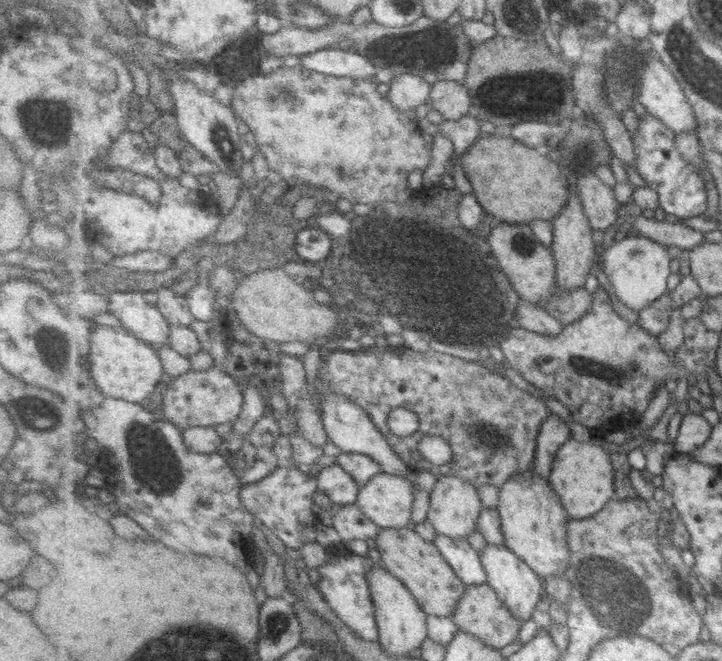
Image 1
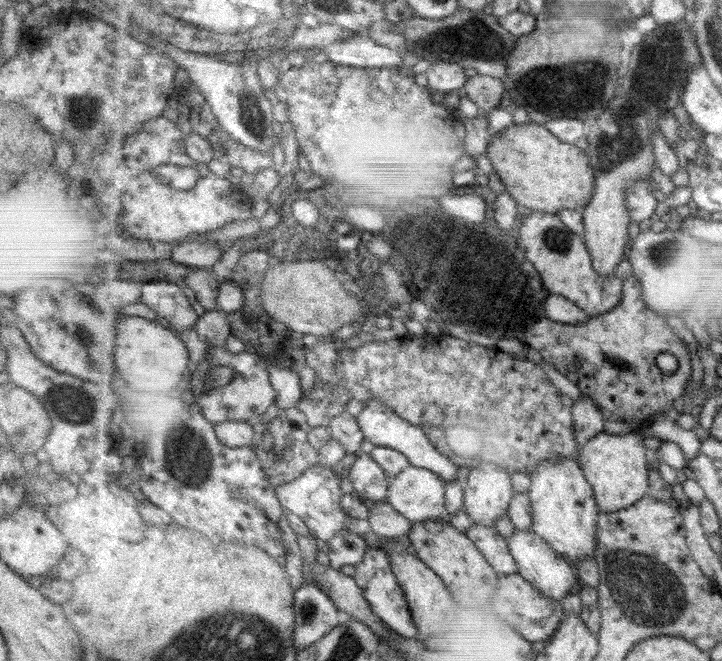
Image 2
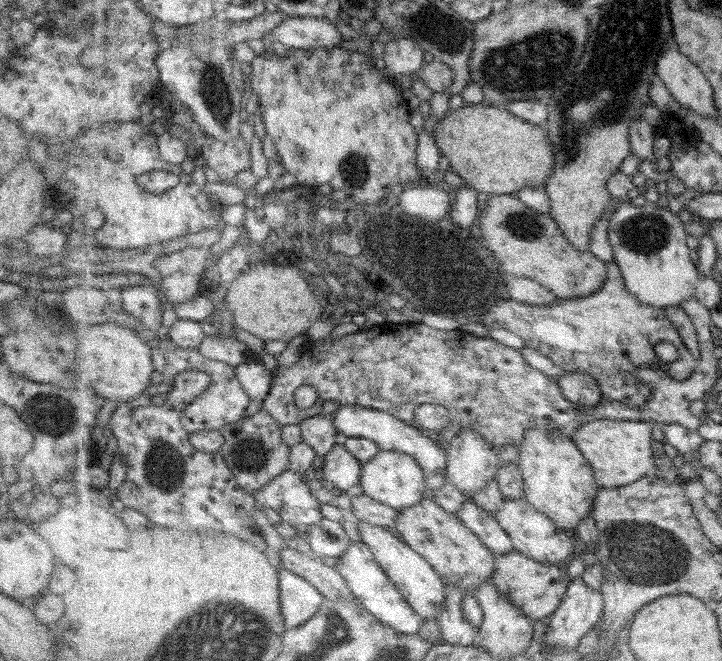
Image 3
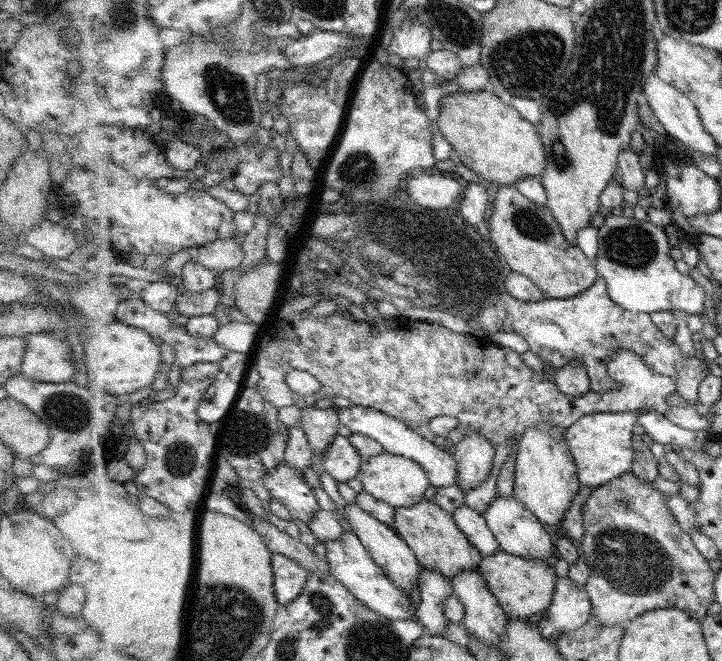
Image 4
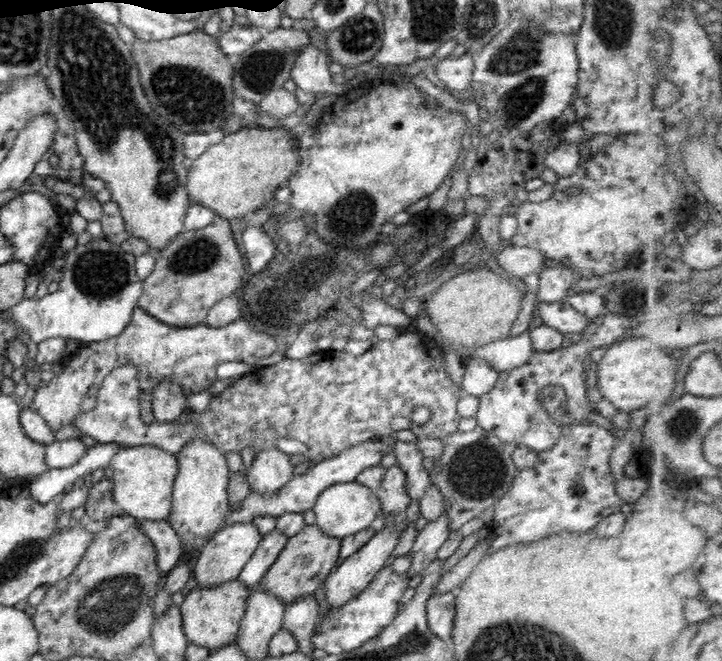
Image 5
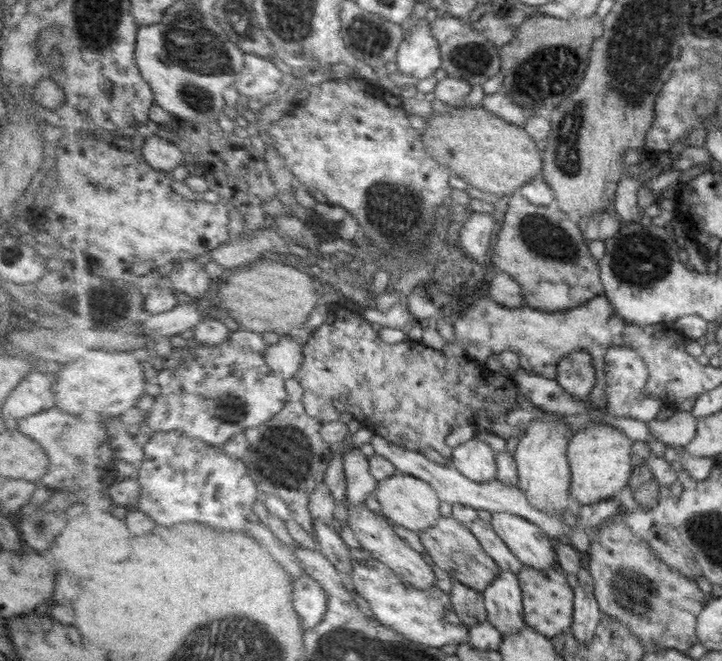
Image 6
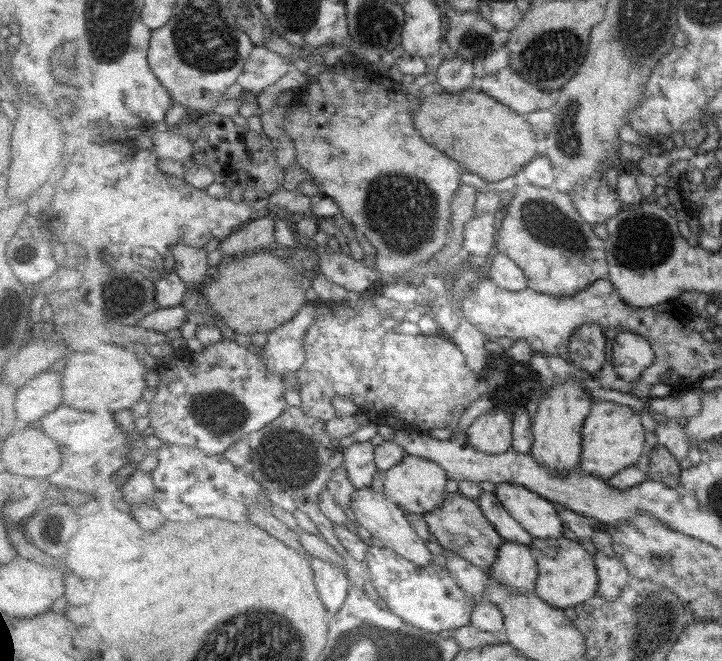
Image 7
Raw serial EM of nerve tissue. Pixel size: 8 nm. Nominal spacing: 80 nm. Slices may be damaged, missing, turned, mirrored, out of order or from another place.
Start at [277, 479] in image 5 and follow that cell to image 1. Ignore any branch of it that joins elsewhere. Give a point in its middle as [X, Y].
[457, 504]

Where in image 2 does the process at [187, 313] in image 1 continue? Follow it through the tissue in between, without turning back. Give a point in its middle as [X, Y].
[202, 282]

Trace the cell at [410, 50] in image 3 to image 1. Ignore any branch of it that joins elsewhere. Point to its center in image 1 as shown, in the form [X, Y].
[408, 92]

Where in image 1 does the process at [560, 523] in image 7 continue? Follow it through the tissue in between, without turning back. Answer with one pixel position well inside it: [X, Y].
[516, 584]

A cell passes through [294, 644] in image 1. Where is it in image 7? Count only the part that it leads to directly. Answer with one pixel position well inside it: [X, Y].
[333, 581]

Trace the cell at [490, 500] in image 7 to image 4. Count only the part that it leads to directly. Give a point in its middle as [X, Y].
[472, 522]

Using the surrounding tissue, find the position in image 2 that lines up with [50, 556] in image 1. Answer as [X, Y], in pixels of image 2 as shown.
[82, 547]

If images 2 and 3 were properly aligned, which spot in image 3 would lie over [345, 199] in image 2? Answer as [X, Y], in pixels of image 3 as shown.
[312, 199]

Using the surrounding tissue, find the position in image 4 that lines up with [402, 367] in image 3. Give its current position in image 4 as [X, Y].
[418, 372]

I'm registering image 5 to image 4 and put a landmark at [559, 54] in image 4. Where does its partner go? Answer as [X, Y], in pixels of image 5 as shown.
[156, 89]

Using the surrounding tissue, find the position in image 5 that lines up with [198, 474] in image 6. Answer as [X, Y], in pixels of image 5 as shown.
[557, 480]

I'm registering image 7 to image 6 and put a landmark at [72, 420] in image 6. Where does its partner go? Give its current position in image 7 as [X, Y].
[85, 415]

